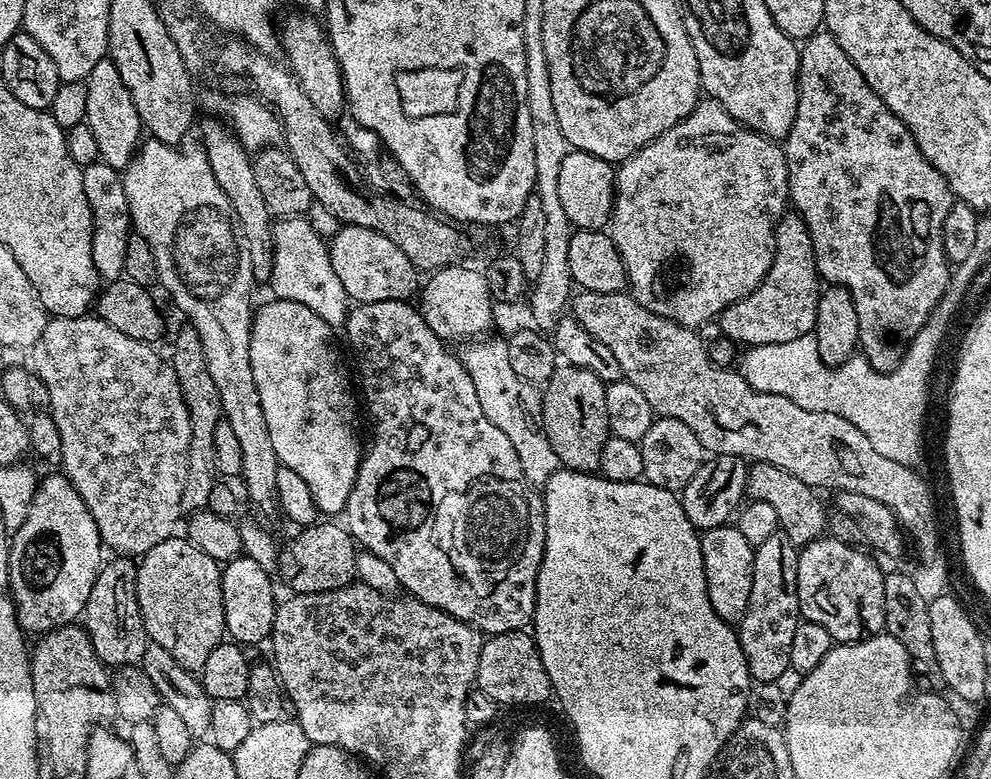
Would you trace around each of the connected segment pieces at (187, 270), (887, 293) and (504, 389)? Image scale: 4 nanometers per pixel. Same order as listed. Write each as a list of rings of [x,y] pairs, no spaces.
[[[151,138],[145,139],[143,143],[141,143],[140,147],[136,150],[136,155],[133,156],[132,161],[128,164],[127,168],[123,169],[122,175],[124,177],[124,185],[126,186],[126,202],[130,202],[130,218],[132,219],[132,227],[134,229],[135,235],[141,236],[142,238],[146,238],[146,242],[150,242],[150,251],[154,254],[154,262],[156,263],[156,279],[158,281],[159,287],[164,287],[166,291],[168,291],[168,296],[170,299],[176,303],[176,308],[178,311],[181,312],[182,315],[185,316],[187,323],[193,328],[194,330],[198,330],[198,338],[202,342],[202,346],[206,350],[206,366],[210,366],[210,378],[214,378],[214,386],[218,386],[218,398],[222,398],[222,410],[224,411],[223,419],[228,420],[230,422],[230,430],[234,430],[234,434],[238,438],[238,446],[242,449],[242,481],[244,480],[244,488],[243,491],[246,493],[248,491],[248,496],[250,499],[253,500],[256,504],[268,504],[273,503],[276,500],[276,479],[278,478],[278,470],[282,467],[279,460],[277,460],[276,455],[274,454],[274,445],[270,442],[270,426],[266,426],[266,414],[262,414],[262,398],[258,398],[258,386],[254,383],[254,370],[250,367],[250,334],[252,333],[252,318],[254,315],[254,303],[252,304],[252,288],[254,288],[254,281],[251,274],[251,266],[250,266],[250,255],[249,251],[247,250],[247,244],[243,238],[243,232],[240,229],[240,224],[236,220],[234,208],[230,204],[230,199],[223,193],[223,190],[220,186],[218,186],[218,180],[214,178],[214,174],[211,173],[210,162],[207,161],[207,154],[204,153],[204,149],[200,146],[195,146],[195,148],[188,148],[185,147],[181,150],[179,147],[167,144],[166,142],[162,142],[161,140],[154,140]]]
[[[821,30],[808,37],[799,45],[800,49],[800,97],[798,98],[798,114],[794,114],[794,126],[790,126],[787,136],[782,141],[786,166],[788,167],[788,199],[794,211],[806,222],[806,230],[810,234],[810,242],[814,242],[814,258],[816,269],[820,272],[821,281],[829,285],[837,284],[846,290],[854,298],[854,310],[858,310],[858,330],[860,331],[859,347],[862,354],[875,369],[880,372],[888,372],[896,365],[896,355],[899,351],[894,346],[899,337],[905,337],[911,331],[919,327],[921,320],[927,315],[928,309],[935,303],[940,295],[940,289],[944,288],[945,276],[943,256],[940,254],[940,241],[944,237],[944,223],[946,214],[950,214],[954,197],[946,178],[939,170],[922,154],[922,150],[916,145],[916,139],[910,134],[910,130],[888,109],[886,102],[874,94],[874,90],[862,78],[858,66],[846,58],[846,50],[838,46],[836,39],[826,30]]]
[[[476,338],[465,343],[461,347],[464,349],[458,352],[460,361],[470,374],[470,382],[474,382],[474,390],[478,390],[478,402],[482,402],[486,418],[490,418],[490,422],[510,438],[514,454],[518,454],[518,462],[522,466],[522,474],[526,474],[529,484],[543,486],[555,472],[560,471],[562,465],[558,454],[554,454],[554,446],[550,446],[550,438],[546,438],[546,430],[540,427],[541,389],[514,374],[507,358],[507,339],[488,339]]]

